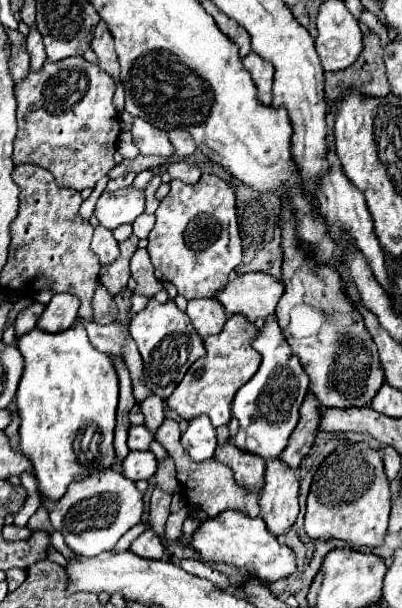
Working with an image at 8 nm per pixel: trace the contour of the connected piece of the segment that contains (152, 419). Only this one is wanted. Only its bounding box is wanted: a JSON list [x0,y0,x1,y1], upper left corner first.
[139,395,165,433]

